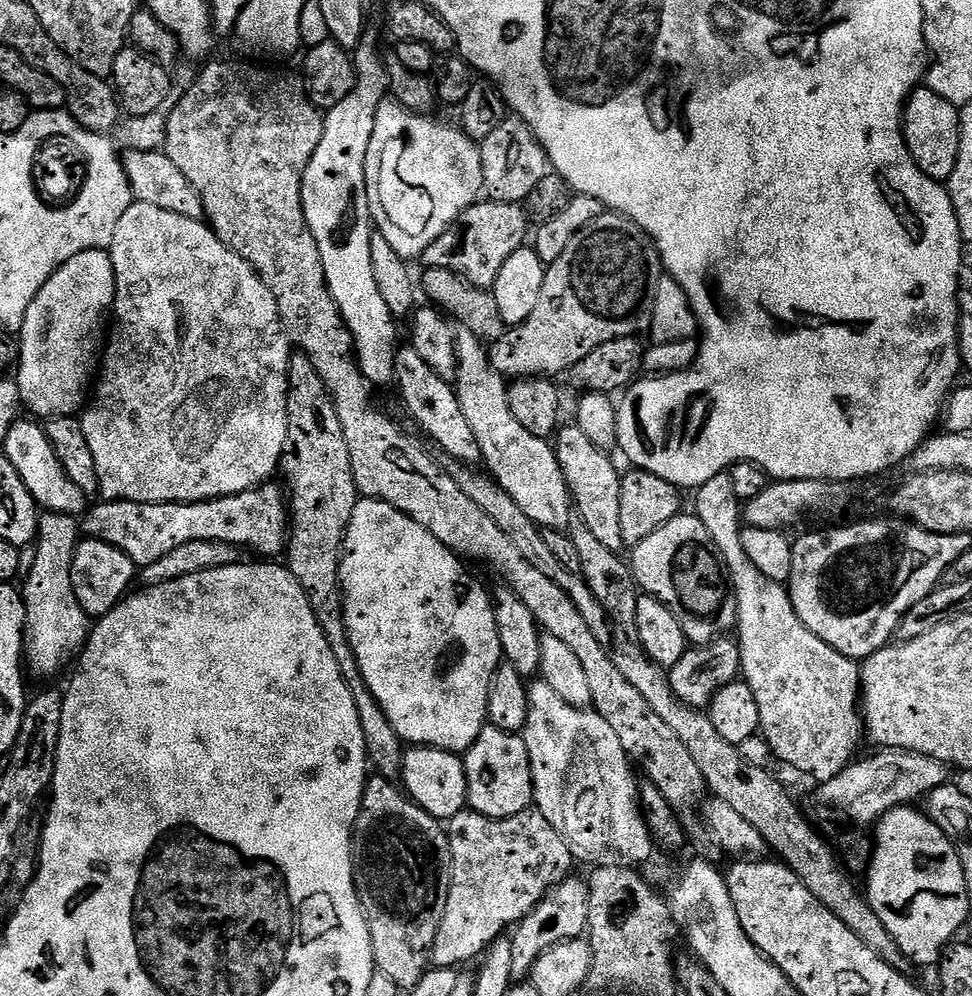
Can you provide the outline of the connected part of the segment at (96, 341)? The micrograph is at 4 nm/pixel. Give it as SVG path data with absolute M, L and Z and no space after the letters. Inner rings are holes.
M95 248L94 250L86 250L82 254L74 254L74 258L70 258L70 262L63 264L60 269L44 283L42 290L38 290L34 302L30 302L30 306L26 310L24 325L20 327L18 333L20 359L18 361L18 371L14 376L16 383L20 386L20 399L23 407L27 409L27 411L29 408L30 411L37 412L38 415L44 416L43 418L51 418L54 416L76 416L77 413L85 407L86 397L90 392L90 385L93 383L94 377L97 375L98 365L102 360L102 349L106 344L106 328L104 332L104 323L106 323L107 320L109 323L110 313L113 311L115 303L116 275L114 274L111 255L109 255L103 248Z

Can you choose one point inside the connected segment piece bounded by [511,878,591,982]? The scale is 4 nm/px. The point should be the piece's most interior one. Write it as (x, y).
(563, 914)

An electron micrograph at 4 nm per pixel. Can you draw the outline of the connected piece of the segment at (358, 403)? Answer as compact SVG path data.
M209 63L204 73L192 84L192 89L176 104L176 109L168 118L168 126L163 127L164 143L162 150L186 174L186 182L200 195L204 207L203 219L212 233L234 254L238 254L262 278L262 282L274 294L274 302L278 302L280 321L289 340L303 355L314 362L314 370L318 370L318 378L326 386L334 406L338 410L338 422L342 422L342 434L346 434L346 446L350 446L350 466L354 470L354 482L357 493L370 500L381 500L394 506L402 514L406 514L418 526L430 530L438 542L442 542L451 552L477 560L488 568L493 568L501 576L503 583L512 589L514 595L522 600L534 614L536 623L551 639L566 642L574 654L578 654L578 662L582 662L582 670L586 670L586 678L592 695L592 708L610 722L614 734L618 734L618 742L622 742L622 750L626 750L629 761L633 765L644 767L649 776L651 787L657 788L666 798L672 811L676 813L689 841L696 843L697 853L712 858L718 852L717 845L710 839L710 833L698 813L709 795L708 784L704 781L702 770L698 770L698 762L694 762L690 750L682 743L682 738L674 734L654 710L650 710L650 702L622 678L622 670L614 666L609 649L594 638L594 630L586 626L586 618L578 612L578 606L560 589L546 574L542 574L526 557L506 538L503 530L498 530L494 518L482 510L454 482L454 478L443 467L436 465L436 460L416 440L411 440L394 421L382 413L376 412L372 405L374 385L360 369L356 357L356 346L352 340L351 330L344 324L339 308L327 286L326 274L323 272L322 257L318 245L307 225L303 212L302 188L303 175L318 150L318 142L322 142L324 133L324 116L321 109L312 105L312 99L299 79L291 80L288 76L279 76L276 72L267 72L264 68L243 68L240 64Z

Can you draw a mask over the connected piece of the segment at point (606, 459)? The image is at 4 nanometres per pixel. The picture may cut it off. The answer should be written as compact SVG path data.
M575 426L559 429L554 440L554 451L564 481L568 483L575 511L584 517L586 526L590 526L594 538L598 538L602 546L623 553L626 545L622 536L622 472L612 465L613 457L598 450L598 446L594 446L594 442L590 442L590 438L586 438L586 434L582 434L582 430Z

